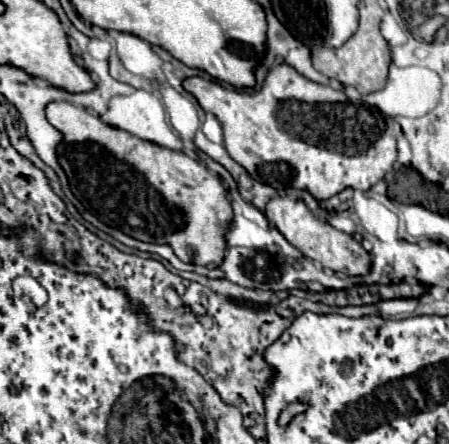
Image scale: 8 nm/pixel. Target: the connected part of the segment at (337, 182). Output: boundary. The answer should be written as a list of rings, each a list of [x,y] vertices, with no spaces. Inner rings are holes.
[[[276,64],[268,72],[260,92],[224,88],[214,80],[204,80],[198,76],[186,78],[184,90],[194,94],[200,106],[220,120],[224,128],[224,146],[228,154],[240,166],[244,166],[254,180],[268,184],[276,190],[298,188],[310,192],[316,200],[328,200],[344,188],[366,192],[376,182],[380,182],[396,162],[396,136],[390,120],[382,116],[380,110],[368,106],[366,102],[354,106],[348,102],[342,90],[316,84],[298,74],[288,64]]]

